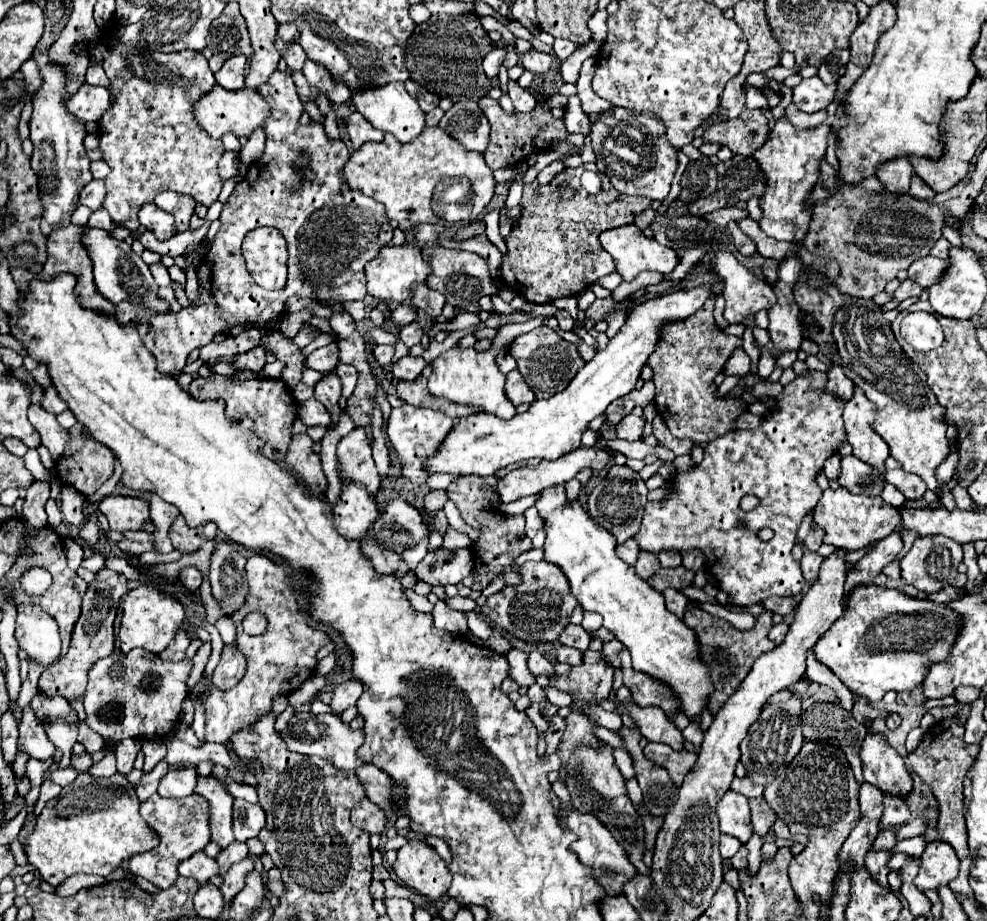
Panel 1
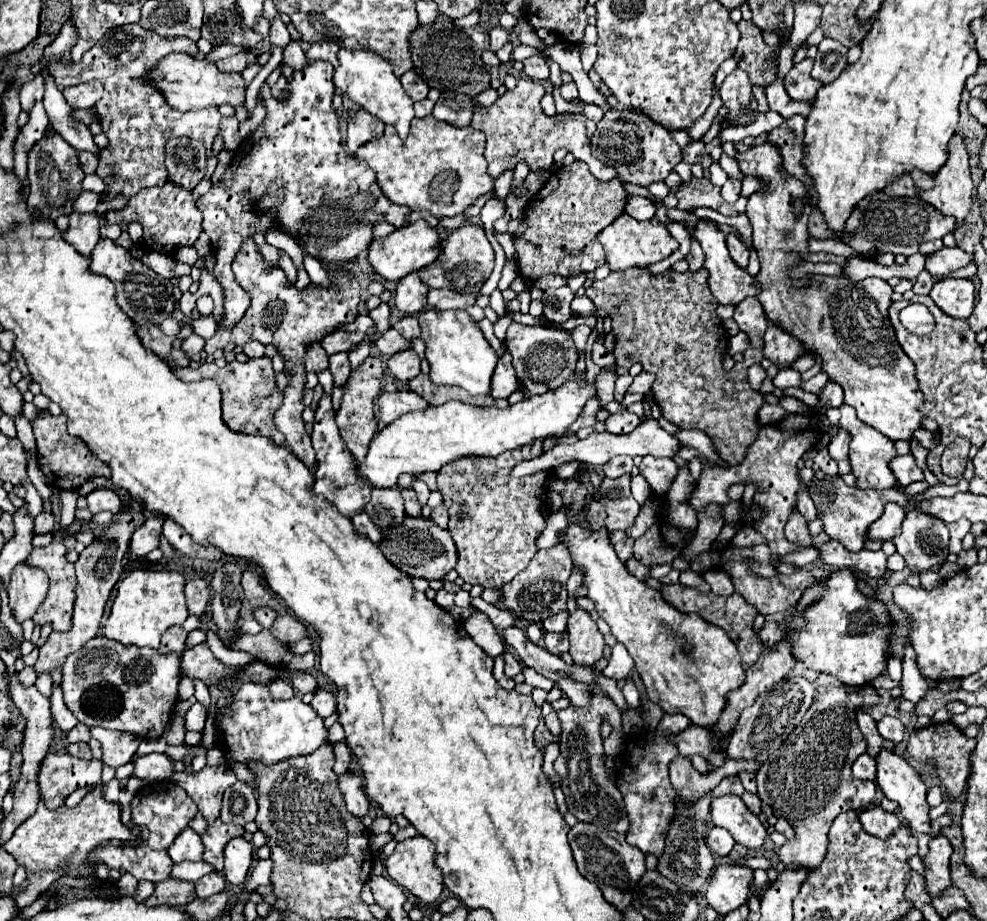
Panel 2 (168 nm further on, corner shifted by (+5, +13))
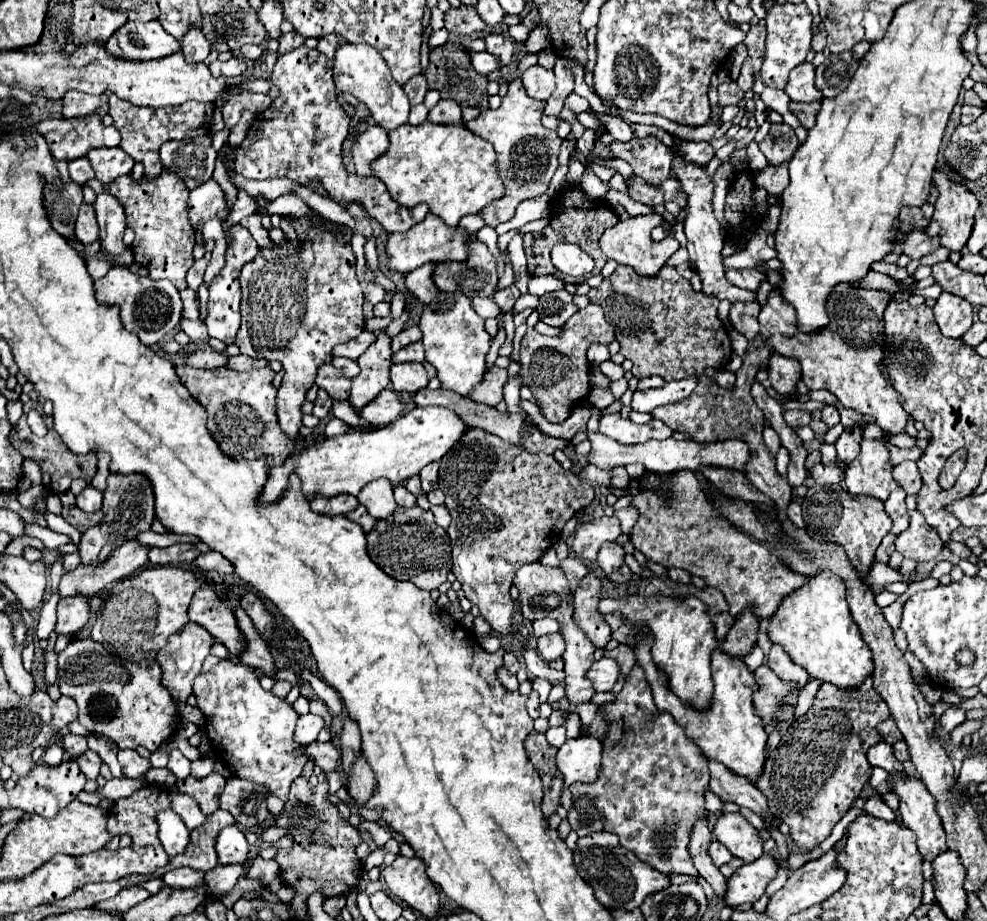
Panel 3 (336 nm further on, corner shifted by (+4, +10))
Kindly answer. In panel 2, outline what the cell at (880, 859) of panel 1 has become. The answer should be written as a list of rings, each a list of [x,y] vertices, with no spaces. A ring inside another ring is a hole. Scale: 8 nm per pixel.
[[[879,805],[863,811],[859,815],[859,821],[861,821],[861,827],[863,827],[865,833],[869,833],[873,837],[879,837],[879,839],[889,839],[893,835],[893,831],[901,827],[897,815],[885,813]]]

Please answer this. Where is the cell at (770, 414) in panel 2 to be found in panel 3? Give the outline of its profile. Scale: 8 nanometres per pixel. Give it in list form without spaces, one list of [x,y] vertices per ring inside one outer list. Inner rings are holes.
[[[786,410],[784,418],[788,422],[788,426],[798,426],[798,424],[810,424],[810,412],[804,410]]]

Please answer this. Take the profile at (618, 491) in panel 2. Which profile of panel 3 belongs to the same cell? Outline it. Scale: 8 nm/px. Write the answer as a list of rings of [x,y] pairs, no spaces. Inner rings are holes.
[[[604,516],[600,520],[582,522],[576,528],[572,550],[586,560],[596,560],[596,552],[600,550],[600,546],[604,542],[614,542],[620,534],[622,534],[620,522],[614,516],[610,518]]]

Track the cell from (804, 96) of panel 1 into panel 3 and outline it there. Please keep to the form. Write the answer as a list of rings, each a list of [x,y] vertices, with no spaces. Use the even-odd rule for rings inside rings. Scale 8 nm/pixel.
[[[806,62],[804,66],[796,66],[790,72],[790,82],[784,88],[784,92],[790,96],[794,102],[814,102],[822,100],[820,90],[814,86],[814,66]]]

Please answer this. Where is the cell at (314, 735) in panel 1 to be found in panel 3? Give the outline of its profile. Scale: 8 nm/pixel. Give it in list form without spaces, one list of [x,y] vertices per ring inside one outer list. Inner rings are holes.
[[[220,660],[210,672],[198,674],[194,680],[194,696],[206,718],[208,738],[230,772],[238,778],[268,784],[270,792],[286,802],[292,782],[300,776],[308,762],[304,756],[294,754],[302,748],[292,740],[298,720],[294,708],[264,690],[252,668],[234,660]]]

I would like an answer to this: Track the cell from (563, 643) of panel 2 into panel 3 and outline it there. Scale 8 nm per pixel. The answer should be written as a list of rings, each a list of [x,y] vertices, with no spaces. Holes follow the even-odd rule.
[[[556,632],[556,634],[546,634],[538,638],[538,654],[550,662],[550,660],[558,660],[564,654],[564,638]]]

